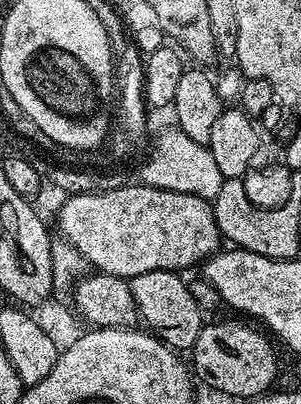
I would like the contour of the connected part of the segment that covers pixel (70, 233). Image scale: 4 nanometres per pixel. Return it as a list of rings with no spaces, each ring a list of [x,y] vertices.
[[[127,184],[124,187],[116,188],[110,191],[96,191],[93,194],[72,194],[65,199],[66,203],[58,210],[58,230],[65,241],[70,242],[76,252],[80,252],[80,256],[85,258],[87,263],[95,271],[111,274],[117,278],[125,278],[127,280],[140,276],[140,272],[156,272],[157,270],[172,270],[175,272],[186,272],[189,266],[197,267],[218,253],[223,245],[224,239],[218,230],[218,222],[214,218],[213,205],[207,199],[196,196],[195,194],[185,194],[184,192],[172,192],[171,190],[161,190],[160,188],[152,188],[141,184]]]

